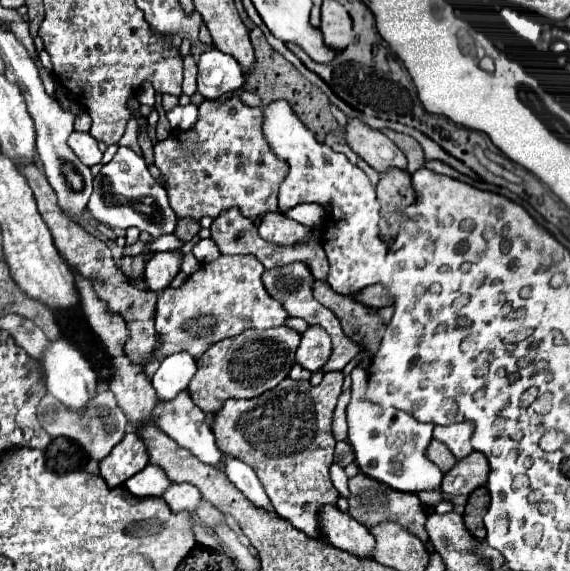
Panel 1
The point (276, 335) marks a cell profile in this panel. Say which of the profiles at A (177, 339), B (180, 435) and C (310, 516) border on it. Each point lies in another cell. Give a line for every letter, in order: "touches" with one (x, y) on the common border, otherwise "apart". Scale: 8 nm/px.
A: touches (240, 333)
B: touches (194, 402)
C: touches (251, 397)

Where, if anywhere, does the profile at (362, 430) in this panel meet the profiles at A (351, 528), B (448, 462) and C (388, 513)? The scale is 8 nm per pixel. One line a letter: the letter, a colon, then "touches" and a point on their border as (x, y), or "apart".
A: apart
B: touches (430, 460)
C: touches (386, 483)

